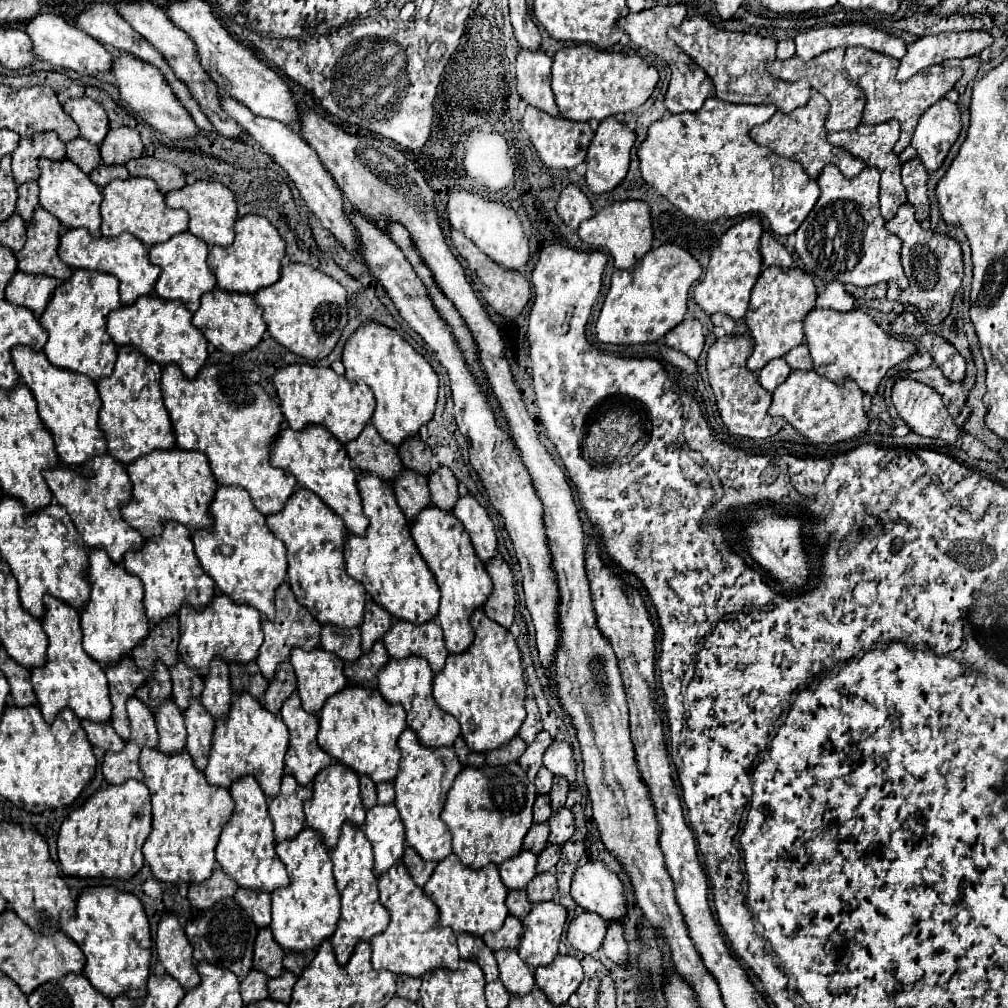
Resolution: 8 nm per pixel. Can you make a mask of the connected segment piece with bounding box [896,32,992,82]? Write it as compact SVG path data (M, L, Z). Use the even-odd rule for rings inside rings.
M942 32L936 36L922 36L908 44L908 52L900 60L896 80L908 80L916 72L948 58L976 56L990 44L992 36L988 32Z

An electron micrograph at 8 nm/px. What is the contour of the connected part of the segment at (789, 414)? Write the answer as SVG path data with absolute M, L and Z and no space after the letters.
M792 370L774 390L768 412L770 416L782 416L814 444L836 444L866 430L868 418L862 406L862 394L864 392L854 384L854 380L842 380L836 384L816 370Z

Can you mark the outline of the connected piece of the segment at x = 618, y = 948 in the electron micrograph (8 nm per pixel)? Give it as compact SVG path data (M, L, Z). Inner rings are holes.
M620 922L608 924L608 930L606 930L606 936L604 936L602 950L606 952L606 956L608 956L612 962L622 964L622 966L626 964L626 960L628 960L628 946L626 946L624 930L622 930Z

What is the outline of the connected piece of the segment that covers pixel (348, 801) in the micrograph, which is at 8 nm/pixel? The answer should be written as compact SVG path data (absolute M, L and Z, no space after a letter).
M332 762L328 768L320 770L314 778L314 796L304 802L304 814L306 814L306 826L312 826L314 830L322 832L324 842L328 848L334 848L340 836L340 828L344 822L352 822L356 826L364 824L366 810L360 800L360 786L358 786L358 774L354 774L344 764Z

